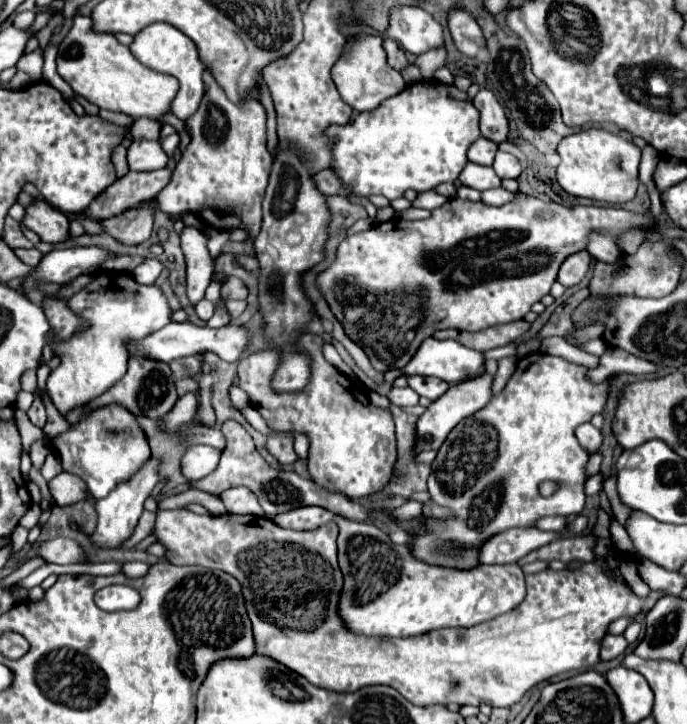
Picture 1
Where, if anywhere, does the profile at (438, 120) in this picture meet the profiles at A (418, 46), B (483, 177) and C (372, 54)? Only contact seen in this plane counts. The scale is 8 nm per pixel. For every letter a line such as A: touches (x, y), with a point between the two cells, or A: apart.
A: apart
B: touches (462, 169)
C: touches (383, 100)

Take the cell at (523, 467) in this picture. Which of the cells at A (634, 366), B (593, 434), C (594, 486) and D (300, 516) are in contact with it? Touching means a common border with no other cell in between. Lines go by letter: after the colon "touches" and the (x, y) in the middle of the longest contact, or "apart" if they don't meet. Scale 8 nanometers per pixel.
A: touches (595, 382)
B: touches (577, 436)
C: touches (584, 487)
D: touches (439, 565)

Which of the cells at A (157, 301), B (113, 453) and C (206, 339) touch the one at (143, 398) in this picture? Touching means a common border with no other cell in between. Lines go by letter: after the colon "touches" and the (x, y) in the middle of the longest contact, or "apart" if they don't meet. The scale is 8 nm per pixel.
A: touches (112, 385)
B: touches (114, 404)
C: touches (149, 358)

